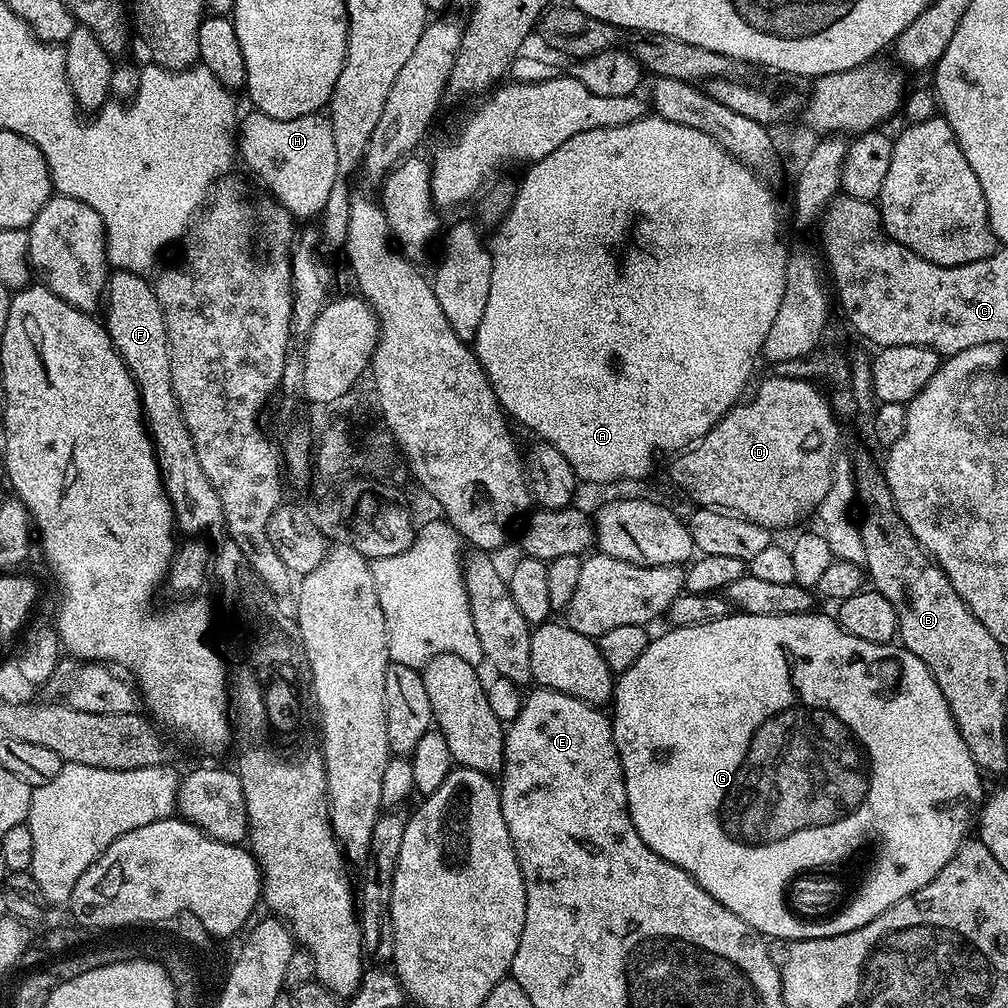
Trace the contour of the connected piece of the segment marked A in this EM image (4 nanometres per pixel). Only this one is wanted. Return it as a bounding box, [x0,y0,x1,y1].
[474,114,788,483]

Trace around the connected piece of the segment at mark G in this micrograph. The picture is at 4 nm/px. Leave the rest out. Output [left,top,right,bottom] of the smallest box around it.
[610,610,986,940]

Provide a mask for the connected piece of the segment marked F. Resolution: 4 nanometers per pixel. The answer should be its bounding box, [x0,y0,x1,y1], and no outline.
[102,271,224,534]

